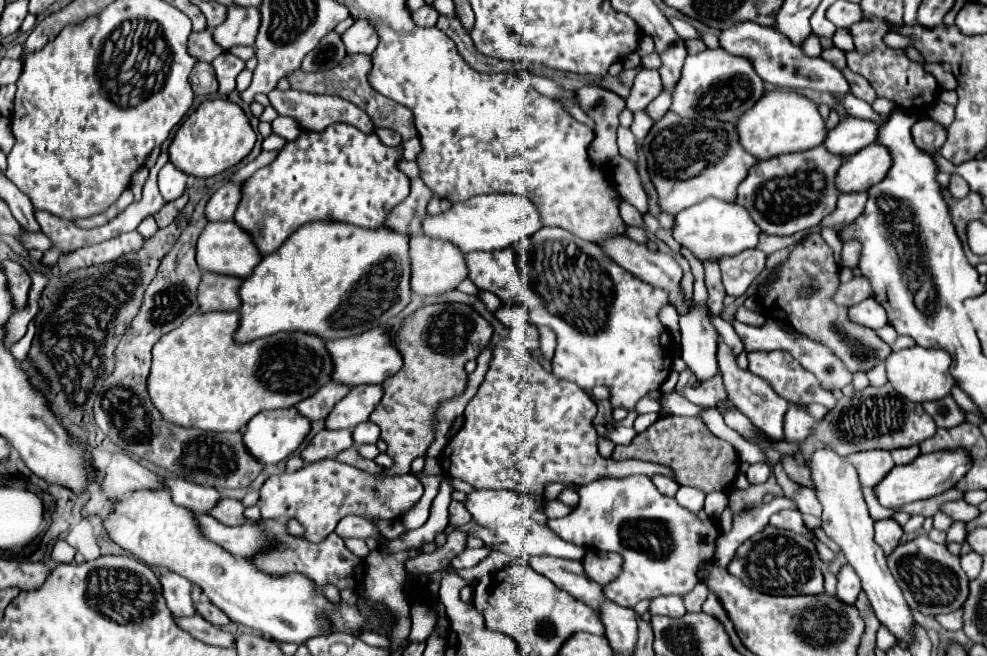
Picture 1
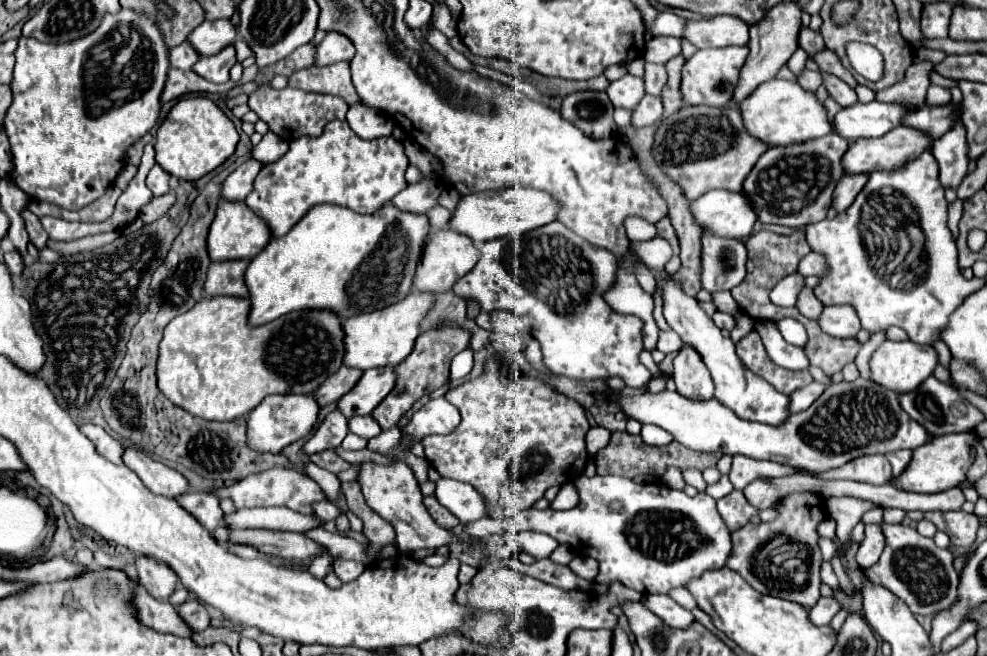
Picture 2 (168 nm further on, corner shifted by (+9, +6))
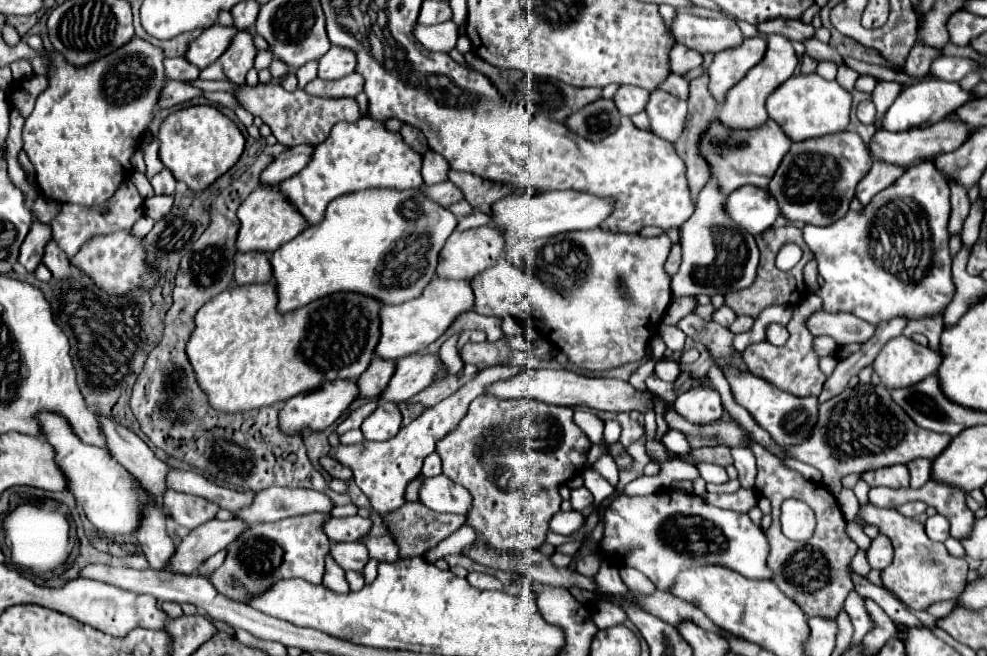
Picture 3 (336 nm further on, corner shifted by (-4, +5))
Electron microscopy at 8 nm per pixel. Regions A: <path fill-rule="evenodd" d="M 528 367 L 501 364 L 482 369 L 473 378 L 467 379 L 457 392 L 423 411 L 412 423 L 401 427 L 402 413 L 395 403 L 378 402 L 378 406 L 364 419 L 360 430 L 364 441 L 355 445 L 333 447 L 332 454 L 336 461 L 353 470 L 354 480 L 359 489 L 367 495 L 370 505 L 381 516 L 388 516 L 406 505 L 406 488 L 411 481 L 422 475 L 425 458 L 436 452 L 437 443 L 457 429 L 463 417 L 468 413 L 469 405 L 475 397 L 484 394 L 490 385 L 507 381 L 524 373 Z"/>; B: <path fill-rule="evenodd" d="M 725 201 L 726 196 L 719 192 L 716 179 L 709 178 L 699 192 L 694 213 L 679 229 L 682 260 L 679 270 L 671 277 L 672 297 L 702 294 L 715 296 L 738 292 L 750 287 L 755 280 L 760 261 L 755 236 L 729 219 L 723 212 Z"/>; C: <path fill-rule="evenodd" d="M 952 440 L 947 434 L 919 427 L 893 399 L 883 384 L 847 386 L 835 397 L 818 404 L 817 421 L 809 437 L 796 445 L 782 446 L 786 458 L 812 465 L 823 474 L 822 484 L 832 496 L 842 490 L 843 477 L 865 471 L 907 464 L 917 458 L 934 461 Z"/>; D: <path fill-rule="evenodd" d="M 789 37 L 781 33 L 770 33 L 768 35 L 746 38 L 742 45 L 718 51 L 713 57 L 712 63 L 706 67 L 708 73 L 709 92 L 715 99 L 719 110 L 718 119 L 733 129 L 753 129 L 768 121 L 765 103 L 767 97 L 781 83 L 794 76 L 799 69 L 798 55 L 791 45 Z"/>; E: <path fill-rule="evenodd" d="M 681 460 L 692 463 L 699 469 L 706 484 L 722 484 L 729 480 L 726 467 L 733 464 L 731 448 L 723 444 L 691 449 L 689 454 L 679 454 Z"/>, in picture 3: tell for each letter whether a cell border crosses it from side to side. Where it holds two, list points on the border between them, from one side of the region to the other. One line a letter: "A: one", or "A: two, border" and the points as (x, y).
A: two, border (400, 426), (397, 432), (386, 440), (364, 440)
B: one
C: one
D: two, border (763, 36), (766, 50), (762, 59), (726, 94), (719, 107)
E: two, border (695, 465), (700, 462), (711, 462), (725, 468)

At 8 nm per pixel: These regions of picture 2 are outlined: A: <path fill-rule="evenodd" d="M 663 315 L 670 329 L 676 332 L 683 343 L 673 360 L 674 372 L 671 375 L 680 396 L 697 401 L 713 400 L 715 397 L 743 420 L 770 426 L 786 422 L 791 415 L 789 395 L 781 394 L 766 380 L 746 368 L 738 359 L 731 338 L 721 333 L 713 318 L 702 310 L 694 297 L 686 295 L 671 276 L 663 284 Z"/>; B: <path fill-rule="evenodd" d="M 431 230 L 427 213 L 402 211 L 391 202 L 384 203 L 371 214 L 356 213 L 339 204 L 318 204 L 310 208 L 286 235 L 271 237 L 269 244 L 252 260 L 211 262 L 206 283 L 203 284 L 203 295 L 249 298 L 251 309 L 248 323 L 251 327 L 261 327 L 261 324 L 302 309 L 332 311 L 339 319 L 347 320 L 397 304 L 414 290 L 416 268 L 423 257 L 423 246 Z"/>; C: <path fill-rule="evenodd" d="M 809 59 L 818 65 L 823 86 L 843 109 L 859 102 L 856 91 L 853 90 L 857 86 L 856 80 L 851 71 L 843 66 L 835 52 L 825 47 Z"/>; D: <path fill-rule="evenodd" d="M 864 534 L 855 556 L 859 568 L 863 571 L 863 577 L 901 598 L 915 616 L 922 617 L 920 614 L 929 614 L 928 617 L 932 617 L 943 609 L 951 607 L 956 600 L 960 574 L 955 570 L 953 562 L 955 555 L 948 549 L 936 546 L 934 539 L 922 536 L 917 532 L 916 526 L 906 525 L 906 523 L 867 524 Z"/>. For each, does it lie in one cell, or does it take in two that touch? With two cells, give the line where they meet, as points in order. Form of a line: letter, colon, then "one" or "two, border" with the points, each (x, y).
A: two, border (683, 345), (690, 346), (701, 358), (713, 382), (715, 396)
B: two, border (250, 260), (243, 277), (249, 297)
C: two, border (821, 72), (829, 72), (836, 75), (853, 88)
D: two, border (879, 524), (884, 536), (883, 550), (877, 560), (863, 571)

